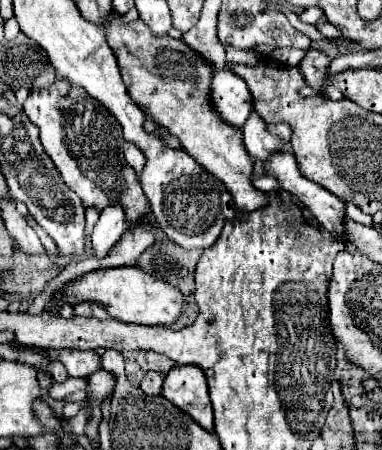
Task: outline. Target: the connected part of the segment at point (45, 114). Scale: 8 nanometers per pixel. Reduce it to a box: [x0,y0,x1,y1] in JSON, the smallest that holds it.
[25,80,165,244]

